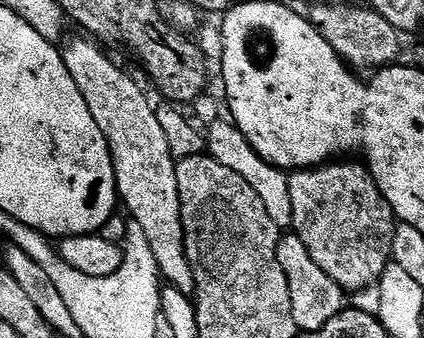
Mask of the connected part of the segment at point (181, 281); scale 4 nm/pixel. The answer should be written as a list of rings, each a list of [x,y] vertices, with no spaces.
[[[95,40],[72,41],[65,49],[62,49],[64,69],[70,71],[72,84],[78,87],[80,99],[90,107],[90,115],[94,115],[94,123],[102,131],[102,135],[108,144],[108,150],[114,163],[114,175],[116,176],[116,191],[119,200],[128,208],[127,216],[137,221],[142,227],[142,235],[150,242],[150,251],[154,251],[154,260],[160,268],[160,276],[167,284],[172,285],[178,291],[192,295],[195,294],[194,271],[186,259],[186,247],[184,246],[184,232],[182,231],[182,211],[178,199],[178,179],[176,178],[176,162],[172,157],[170,146],[166,141],[165,132],[158,123],[156,114],[157,106],[148,102],[146,94],[140,90],[140,85],[128,73],[123,73],[102,50]]]

